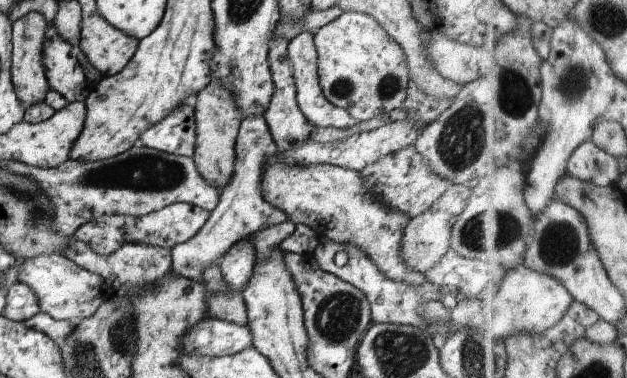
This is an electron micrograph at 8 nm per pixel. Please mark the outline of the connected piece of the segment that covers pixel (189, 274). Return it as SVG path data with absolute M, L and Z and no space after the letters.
M263 115L247 117L241 121L235 145L234 171L228 185L220 194L217 206L210 212L208 221L195 236L170 249L172 270L175 274L200 282L203 269L207 265L221 260L222 256L238 240L288 220L282 210L271 206L263 198L260 189L264 166L277 150L279 148L273 140Z

